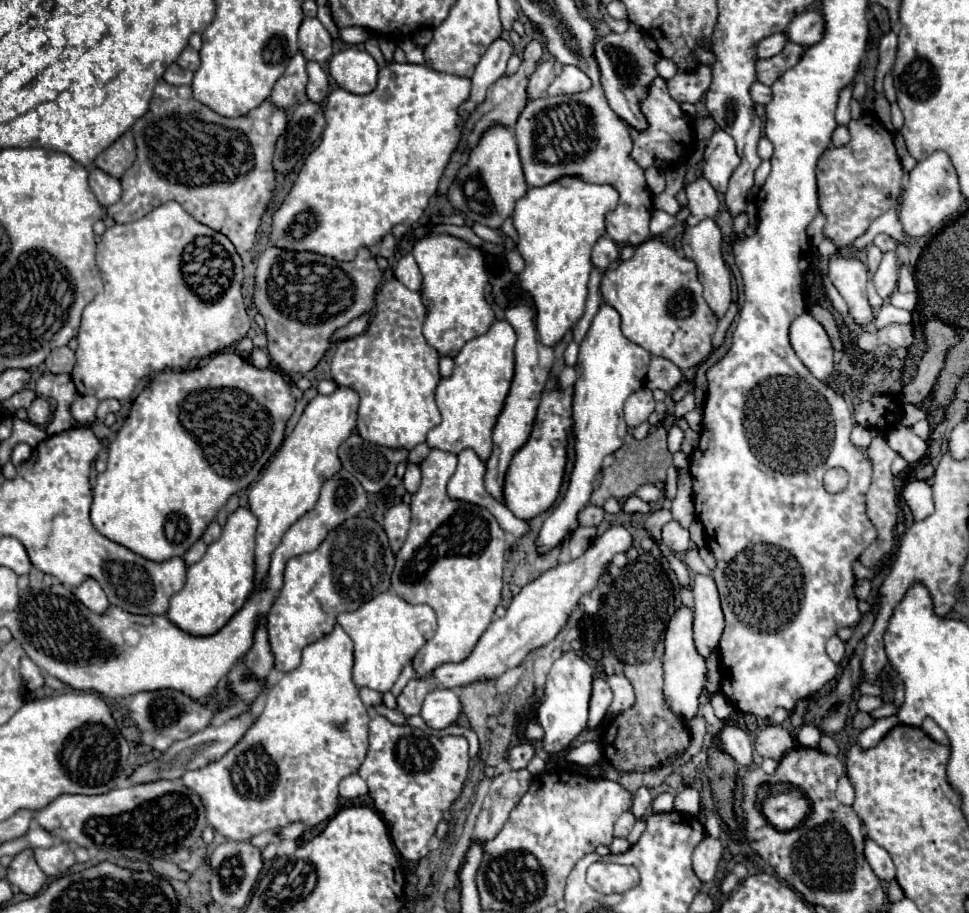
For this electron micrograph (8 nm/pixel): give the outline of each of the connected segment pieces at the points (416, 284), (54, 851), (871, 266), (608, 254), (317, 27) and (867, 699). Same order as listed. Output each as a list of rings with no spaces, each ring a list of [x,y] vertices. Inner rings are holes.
[[[406,254],[400,258],[396,270],[394,270],[394,276],[408,288],[408,290],[414,290],[414,292],[420,292],[422,288],[422,276],[420,276],[420,270],[418,270],[418,264],[414,260],[412,254]]]
[[[64,842],[52,848],[36,848],[34,854],[36,854],[36,862],[42,868],[42,872],[52,878],[66,874],[76,860],[70,844],[64,844]]]
[[[872,244],[872,246],[868,246],[868,252],[866,252],[866,266],[868,266],[868,272],[870,272],[870,274],[874,274],[874,272],[876,272],[878,264],[880,264],[880,258],[882,258],[880,248],[876,248],[874,244]]]
[[[600,238],[592,250],[592,266],[600,268],[600,270],[608,270],[608,266],[612,262],[616,262],[620,256],[618,246],[610,240],[610,238]]]
[[[304,18],[298,32],[298,44],[304,58],[310,62],[324,66],[332,56],[332,36],[318,18]]]
[[[862,696],[862,698],[858,700],[858,710],[862,710],[862,712],[872,712],[872,710],[880,708],[882,704],[884,704],[884,700],[878,698],[878,696]]]

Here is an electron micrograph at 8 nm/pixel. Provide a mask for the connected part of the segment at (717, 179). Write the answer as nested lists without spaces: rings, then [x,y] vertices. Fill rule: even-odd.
[[[716,130],[708,140],[702,160],[702,176],[716,188],[716,192],[726,192],[732,172],[738,168],[740,156],[736,156],[736,144],[732,136],[724,130]]]

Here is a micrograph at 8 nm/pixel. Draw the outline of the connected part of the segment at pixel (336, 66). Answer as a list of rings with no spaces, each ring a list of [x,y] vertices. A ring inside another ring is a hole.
[[[346,48],[330,58],[328,72],[340,88],[352,94],[368,94],[376,88],[378,64],[366,50]]]

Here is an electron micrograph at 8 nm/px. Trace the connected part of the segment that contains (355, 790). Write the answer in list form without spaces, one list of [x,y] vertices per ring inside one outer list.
[[[350,774],[346,776],[342,782],[340,782],[340,796],[342,798],[356,798],[356,796],[364,796],[368,792],[368,786],[366,782],[358,776],[358,774]]]

